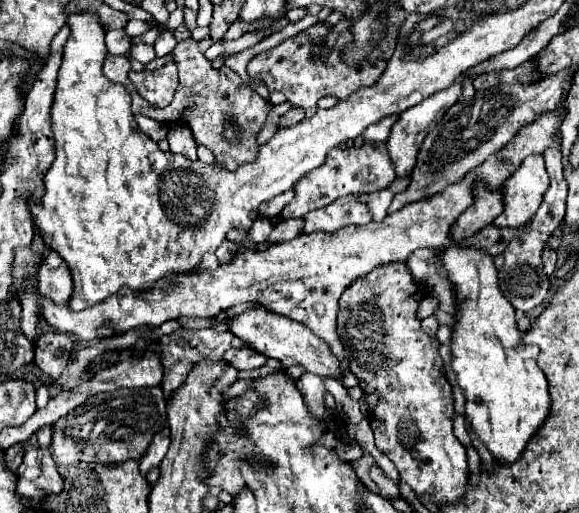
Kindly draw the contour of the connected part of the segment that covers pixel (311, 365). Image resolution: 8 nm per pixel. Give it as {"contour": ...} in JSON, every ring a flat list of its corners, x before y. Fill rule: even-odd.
{"contour":[[259,306,255,310,247,310,239,316,233,316,231,322,227,322,227,326,245,344,249,344,251,348,255,348,259,354,263,354,267,358,279,360,285,368,301,366,309,374,315,374,321,378,335,378,335,380,339,380,343,376,343,368,341,368,339,360,335,358,335,354,331,352,331,348,321,338,317,338,311,330,307,330,303,324,299,324,287,316,263,310]]}

